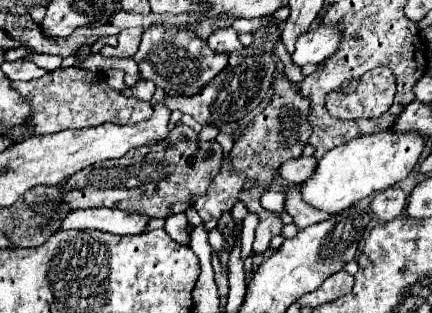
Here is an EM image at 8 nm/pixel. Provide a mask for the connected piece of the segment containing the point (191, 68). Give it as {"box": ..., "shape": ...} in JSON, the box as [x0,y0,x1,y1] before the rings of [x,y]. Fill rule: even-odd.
{"box":[134,26,228,94],"shape":[[[152,26],[144,32],[134,60],[138,62],[142,76],[152,80],[166,94],[196,94],[196,90],[202,90],[202,86],[224,70],[228,64],[228,54],[214,52],[202,38],[194,34],[194,30]]]}

